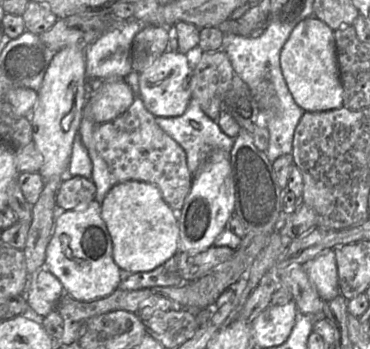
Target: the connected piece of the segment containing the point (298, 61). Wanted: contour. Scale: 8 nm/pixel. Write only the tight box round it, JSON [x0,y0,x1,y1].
[280,17,343,112]

